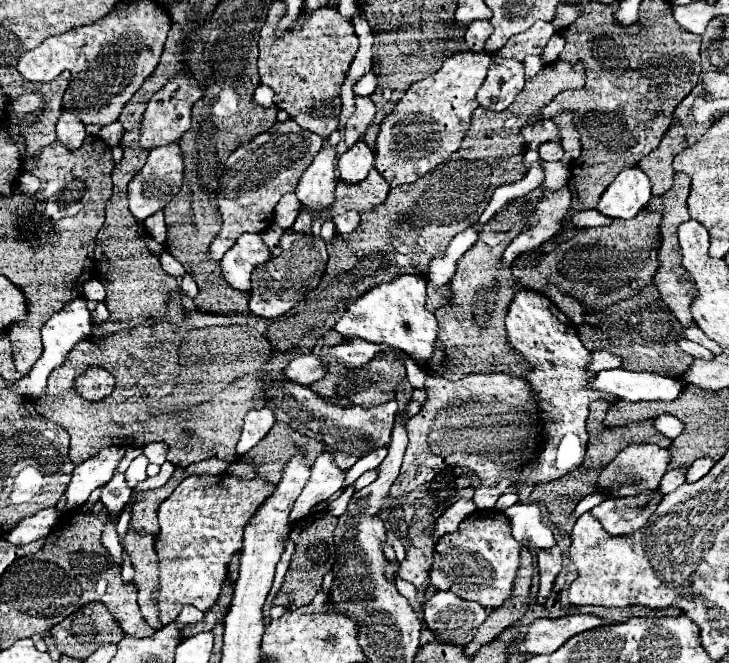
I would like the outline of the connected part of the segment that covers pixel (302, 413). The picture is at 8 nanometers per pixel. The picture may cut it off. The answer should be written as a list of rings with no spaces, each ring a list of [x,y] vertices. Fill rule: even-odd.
[[[268,382],[264,386],[264,394],[270,396],[268,402],[276,406],[278,422],[286,422],[296,432],[328,446],[336,454],[334,460],[342,470],[350,470],[362,456],[390,444],[396,410],[398,410],[396,400],[380,404],[376,408],[340,408],[336,404],[326,402],[324,398],[320,398],[320,394],[296,382]]]

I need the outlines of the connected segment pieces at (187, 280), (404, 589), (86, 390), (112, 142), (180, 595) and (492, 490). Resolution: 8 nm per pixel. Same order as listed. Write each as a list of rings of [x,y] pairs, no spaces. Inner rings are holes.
[[[185,274],[182,277],[180,288],[182,288],[182,292],[184,292],[188,298],[196,298],[196,294],[198,294],[198,286],[196,286],[196,282],[194,282],[194,278],[192,278],[190,274]]]
[[[399,576],[396,577],[396,587],[398,592],[407,598],[413,610],[417,613],[418,619],[422,622],[423,629],[427,629],[424,623],[423,607],[422,604],[416,599],[415,587],[412,583],[405,583]]]
[[[90,366],[84,374],[80,374],[74,380],[72,386],[84,400],[88,402],[98,402],[106,396],[112,394],[114,390],[114,378],[112,374],[108,374],[108,370],[98,368],[98,366]]]
[[[112,122],[112,126],[102,126],[102,130],[100,130],[100,138],[104,138],[104,142],[108,142],[108,146],[118,146],[122,134],[124,134],[124,130],[122,130],[120,122]]]
[[[228,472],[218,476],[198,474],[186,478],[174,494],[160,504],[160,534],[156,536],[160,588],[156,606],[162,626],[176,620],[184,604],[192,604],[204,612],[216,602],[228,574],[228,562],[242,546],[242,530],[248,518],[274,488],[276,486],[264,478],[240,480]]]
[[[428,374],[426,392],[426,404],[406,424],[410,442],[400,476],[390,488],[390,510],[396,508],[394,502],[402,494],[412,492],[420,484],[432,482],[440,472],[452,466],[472,470],[480,478],[474,502],[478,508],[494,508],[496,498],[500,498],[510,486],[510,480],[500,474],[530,464],[542,442],[542,426],[538,422],[540,408],[532,386],[526,378],[510,374],[468,374],[456,382]]]

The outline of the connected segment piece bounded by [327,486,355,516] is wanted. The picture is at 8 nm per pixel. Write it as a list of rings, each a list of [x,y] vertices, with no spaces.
[[[353,486],[347,487],[337,499],[328,505],[327,511],[333,516],[343,515],[348,508],[349,501],[354,492],[355,488]]]

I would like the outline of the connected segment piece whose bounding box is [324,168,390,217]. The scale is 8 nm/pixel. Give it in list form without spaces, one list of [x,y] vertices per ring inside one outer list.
[[[372,168],[368,178],[360,182],[360,186],[348,186],[346,182],[338,182],[336,202],[324,212],[332,217],[344,214],[348,210],[356,210],[362,214],[366,210],[374,210],[376,206],[380,206],[386,200],[388,192],[390,184],[382,178],[382,174],[376,168]]]

